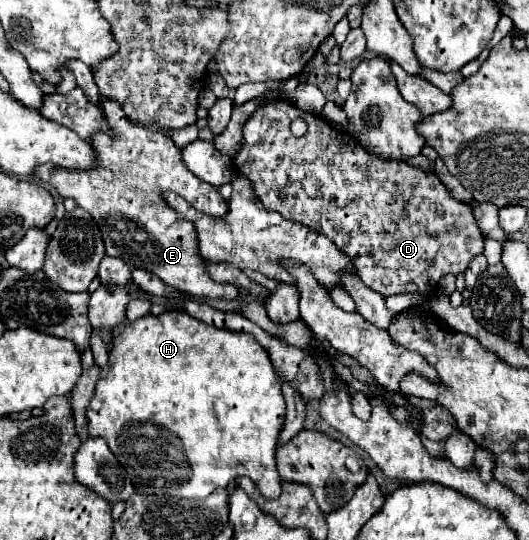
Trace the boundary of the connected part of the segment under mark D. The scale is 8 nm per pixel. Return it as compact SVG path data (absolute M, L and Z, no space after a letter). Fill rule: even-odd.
M264 99L258 105L258 109L250 115L250 119L244 125L244 145L238 151L238 155L232 159L232 165L234 165L234 169L238 173L242 173L242 175L246 175L250 179L250 183L252 183L252 187L254 187L260 203L268 211L276 211L284 219L290 219L290 221L296 221L296 223L304 223L306 227L310 227L310 229L314 229L314 231L318 231L322 235L330 235L330 239L334 239L334 243L338 243L338 247L342 247L342 251L350 255L360 281L366 287L378 291L382 297L388 297L388 295L394 295L394 293L414 293L414 291L424 293L424 295L432 295L436 291L438 281L440 281L442 275L446 275L446 273L452 273L452 275L464 273L468 269L468 263L472 261L472 257L484 253L484 235L478 229L478 223L476 223L476 219L472 215L472 207L466 205L466 203L456 201L450 195L450 191L440 183L440 179L436 177L436 173L424 173L422 169L412 167L412 165L408 165L404 161L402 163L390 163L386 159L378 159L376 155L370 155L350 133L336 131L322 117L298 109L288 99ZM298 117L308 123L308 133L304 137L294 137L290 133L290 123L294 119L298 119Z

